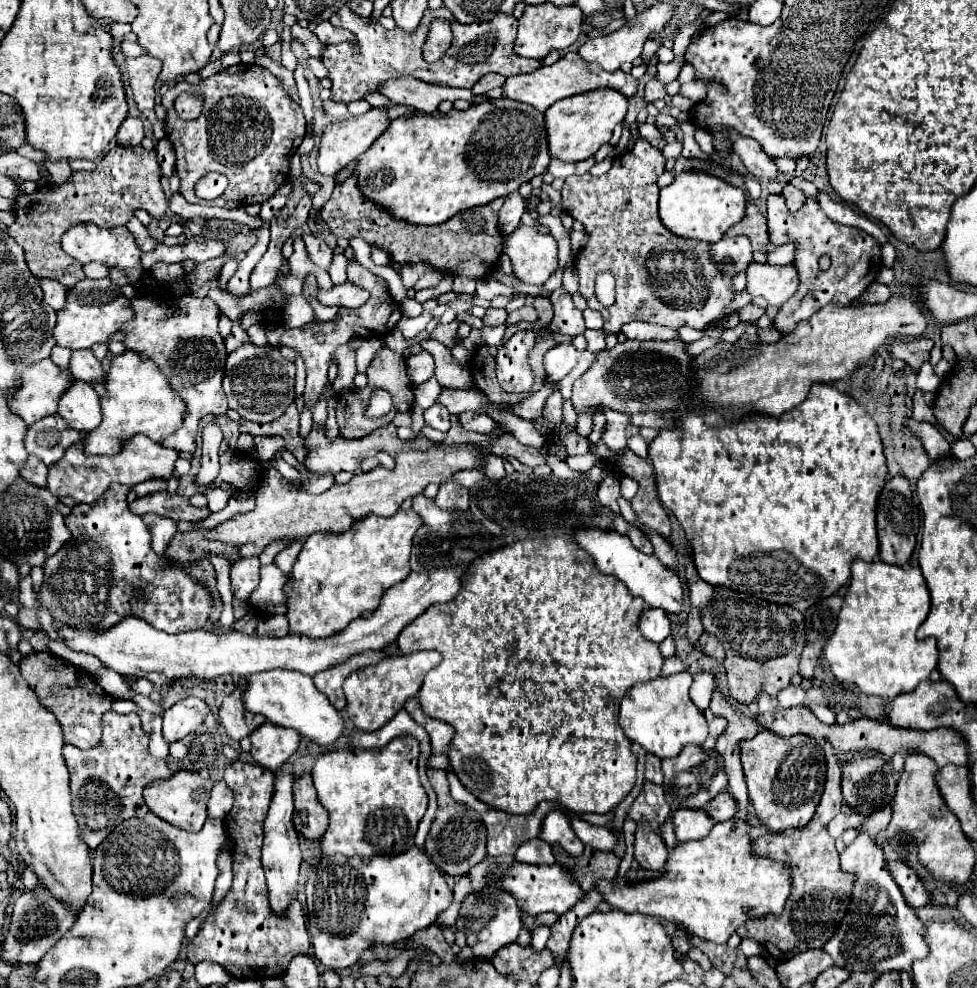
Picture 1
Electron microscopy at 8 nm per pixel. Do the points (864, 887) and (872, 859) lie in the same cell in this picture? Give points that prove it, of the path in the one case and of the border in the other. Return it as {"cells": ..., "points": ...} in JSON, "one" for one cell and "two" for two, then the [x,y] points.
{"cells":"one","points":[[866,873]]}

